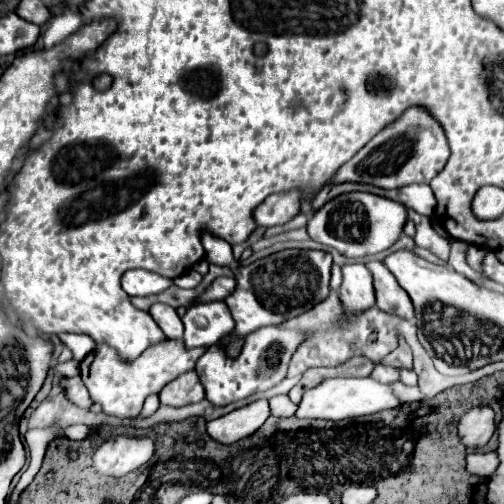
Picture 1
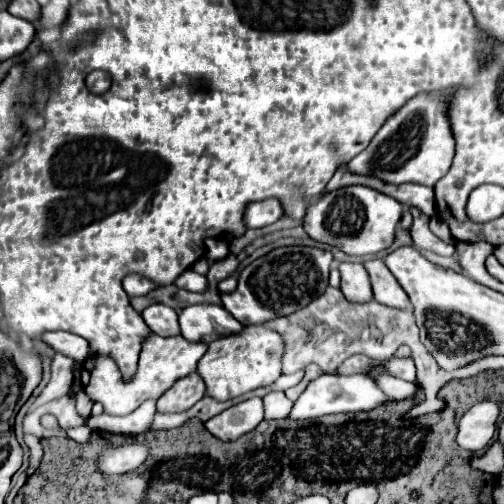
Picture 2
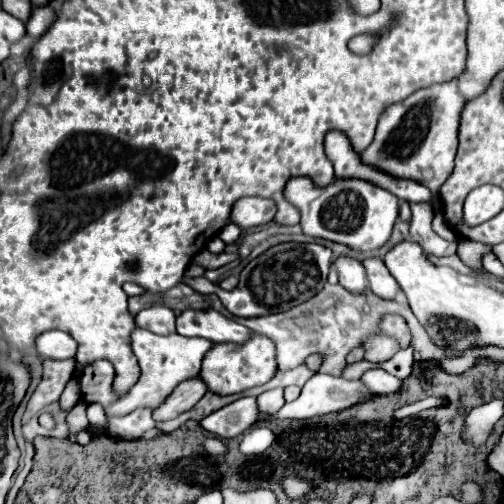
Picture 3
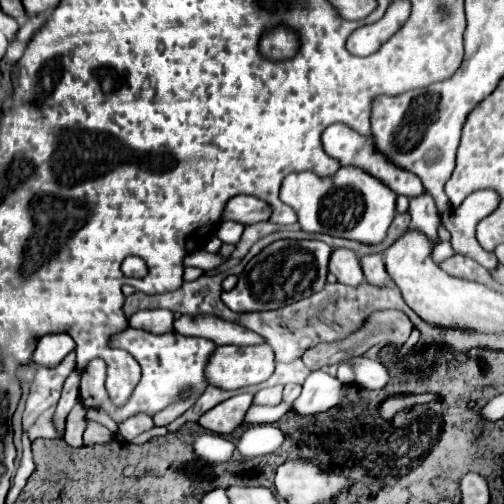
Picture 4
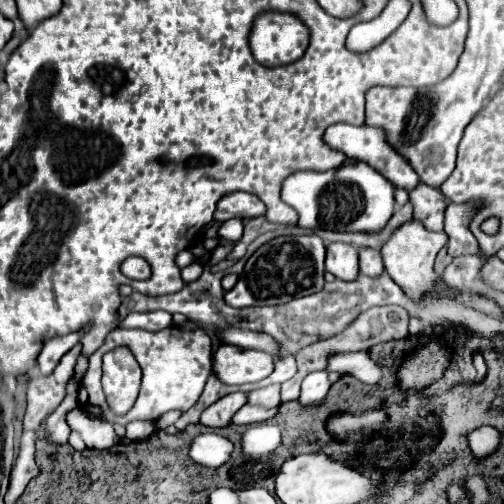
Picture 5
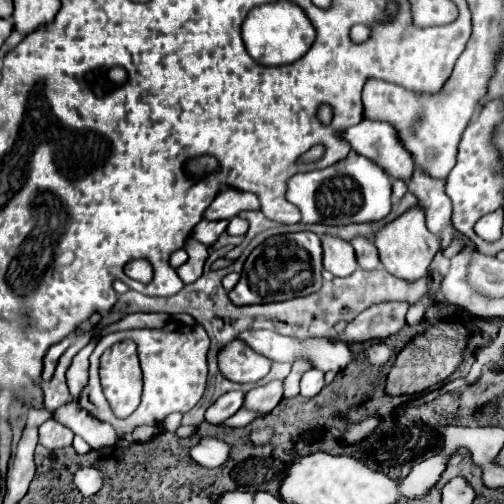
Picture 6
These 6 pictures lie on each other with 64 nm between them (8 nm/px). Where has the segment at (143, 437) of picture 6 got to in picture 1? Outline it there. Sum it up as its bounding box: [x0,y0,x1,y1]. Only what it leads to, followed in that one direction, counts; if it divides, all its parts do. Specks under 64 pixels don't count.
[134,396,158,420]

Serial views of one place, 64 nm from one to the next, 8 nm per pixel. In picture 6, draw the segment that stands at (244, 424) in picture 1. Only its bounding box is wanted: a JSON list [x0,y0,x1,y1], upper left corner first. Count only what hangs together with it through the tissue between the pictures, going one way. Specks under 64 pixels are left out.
[206,392,244,424]

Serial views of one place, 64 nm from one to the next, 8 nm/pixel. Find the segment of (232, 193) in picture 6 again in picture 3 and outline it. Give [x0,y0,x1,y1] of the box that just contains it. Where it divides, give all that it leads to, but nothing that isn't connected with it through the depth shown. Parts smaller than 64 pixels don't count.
[232,198,276,228]

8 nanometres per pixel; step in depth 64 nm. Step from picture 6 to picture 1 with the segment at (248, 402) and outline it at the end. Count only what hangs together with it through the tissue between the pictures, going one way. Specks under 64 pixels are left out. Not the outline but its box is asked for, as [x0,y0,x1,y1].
[270,396,296,418]

